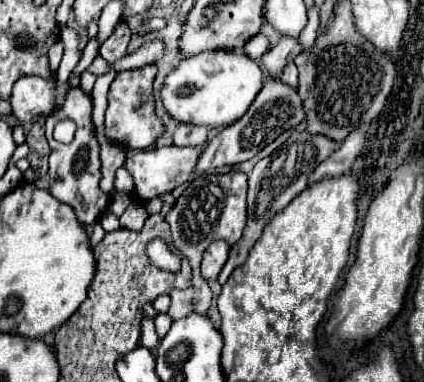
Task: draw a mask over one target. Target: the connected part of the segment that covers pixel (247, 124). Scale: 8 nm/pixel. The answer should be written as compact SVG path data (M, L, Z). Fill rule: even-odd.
M266 76L262 90L254 98L254 102L248 108L248 112L244 114L244 118L240 118L240 122L234 122L232 126L220 130L218 136L206 144L194 170L206 172L206 170L214 170L218 166L246 162L252 156L256 156L264 146L274 142L282 132L300 124L304 118L306 118L306 112L304 112L304 104L302 104L302 98L298 94L298 88L284 84L282 78Z

